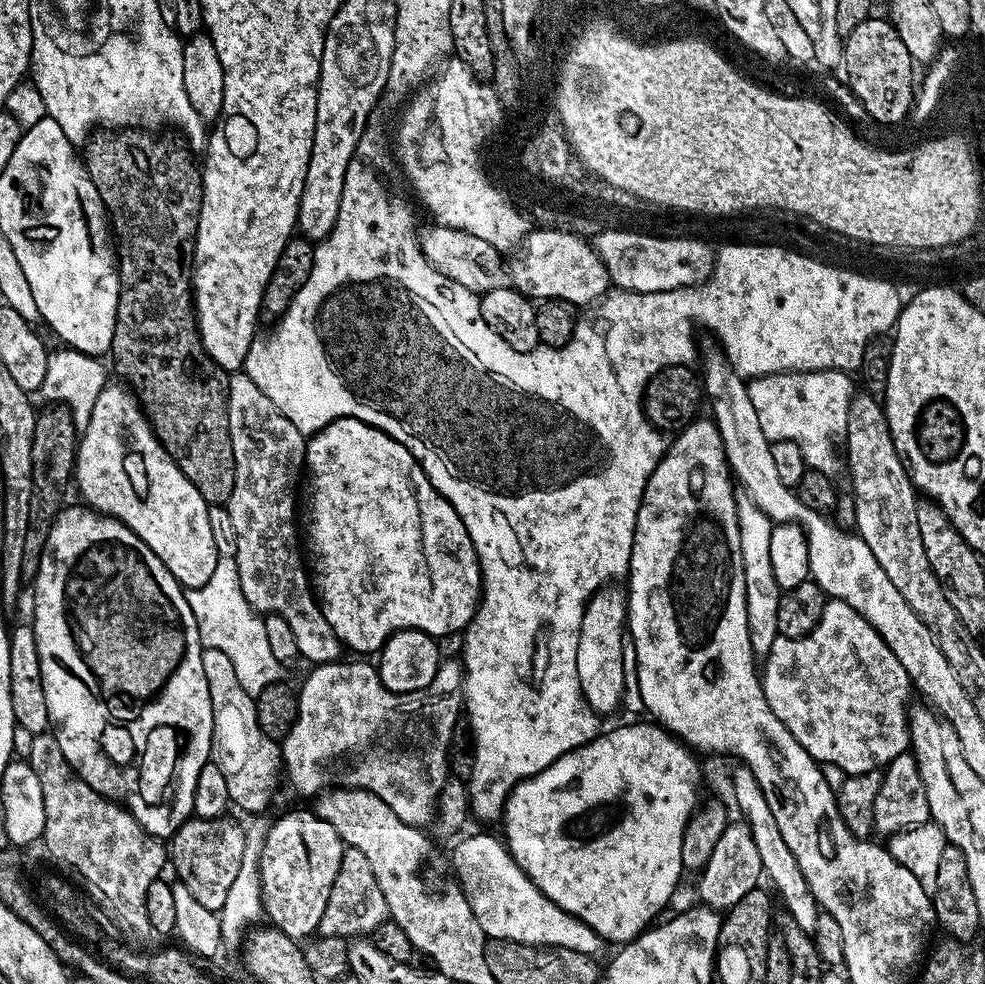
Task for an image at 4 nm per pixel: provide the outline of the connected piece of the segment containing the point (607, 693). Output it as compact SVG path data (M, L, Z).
M605 586L593 594L582 614L582 626L578 638L578 682L582 686L582 694L586 702L597 712L612 712L621 707L624 698L624 683L626 674L622 674L622 666L626 663L626 625L628 622L628 598L623 587Z

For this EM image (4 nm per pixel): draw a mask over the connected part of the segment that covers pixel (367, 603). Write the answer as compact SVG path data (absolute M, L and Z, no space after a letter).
M347 416L330 422L322 430L307 437L304 462L307 479L308 476L312 479L312 493L308 496L308 521L302 524L302 532L306 537L306 564L310 569L310 580L314 585L320 609L324 611L326 622L330 622L341 645L345 649L353 648L356 651L353 653L356 654L376 654L394 633L405 632L408 628L414 628L433 638L448 636L451 632L463 633L482 599L480 559L474 550L474 542L470 542L470 534L466 534L462 518L458 518L454 506L450 506L445 496L429 482L428 476L420 469L420 463L413 458L410 450L406 450L402 442L398 442L393 436L387 436L380 428Z

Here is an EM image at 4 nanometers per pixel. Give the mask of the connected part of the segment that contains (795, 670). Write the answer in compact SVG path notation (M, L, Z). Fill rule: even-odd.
M829 599L824 605L818 626L814 626L812 633L803 640L777 636L774 646L770 646L767 656L762 660L762 683L766 702L770 706L770 710L774 710L778 722L782 722L782 726L786 726L786 730L790 730L790 734L794 734L794 738L798 738L800 745L821 765L833 764L841 768L845 774L853 776L883 769L891 760L898 758L898 754L909 751L908 714L910 703L908 704L908 695L913 694L914 685L909 680L902 662L898 662L898 658L894 658L894 650L890 650L890 646L878 634L878 630L874 630L874 626L870 626L870 622L866 618L862 618L862 614L858 614L858 610L854 610L854 606L850 606L846 602Z

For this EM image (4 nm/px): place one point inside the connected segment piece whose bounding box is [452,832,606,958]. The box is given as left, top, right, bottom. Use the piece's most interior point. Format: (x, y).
(508, 906)

